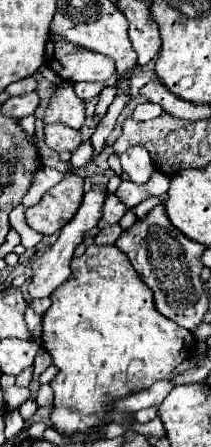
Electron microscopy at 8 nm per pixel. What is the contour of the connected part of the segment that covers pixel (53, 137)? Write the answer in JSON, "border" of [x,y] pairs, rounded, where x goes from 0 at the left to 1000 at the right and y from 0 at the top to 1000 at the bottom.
{"border":[[[270,275],[270,280],[223,280],[223,284],[213,284],[213,315],[223,315],[223,324],[232,324],[242,333],[261,333],[261,338],[280,338],[280,342],[289,342],[289,338],[346,342],[346,338],[365,338],[374,324],[393,320],[393,306],[384,306],[374,293],[336,289],[336,284],[318,284],[318,280]]]}

